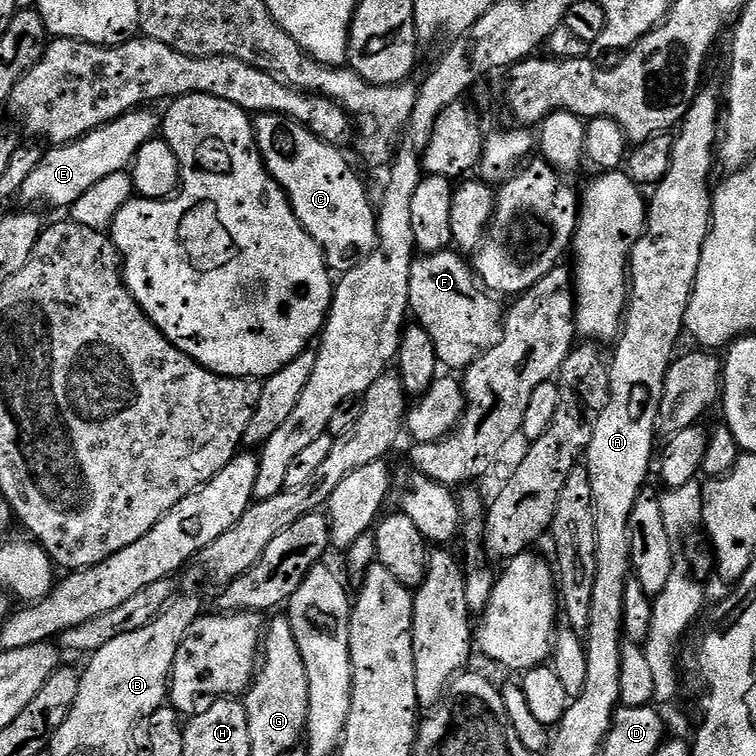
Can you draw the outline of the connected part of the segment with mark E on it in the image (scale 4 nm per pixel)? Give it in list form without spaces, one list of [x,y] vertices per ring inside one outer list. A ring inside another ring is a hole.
[[[152,110],[127,112],[111,124],[95,128],[81,140],[49,147],[38,166],[34,166],[30,178],[22,182],[19,199],[29,200],[32,204],[49,204],[52,208],[71,209],[72,204],[78,202],[78,198],[86,194],[90,186],[94,186],[94,182],[102,182],[102,178],[110,178],[110,174],[125,171],[136,157],[136,151],[157,135],[156,127],[159,124],[161,127],[161,117],[159,120],[154,113],[148,111]]]

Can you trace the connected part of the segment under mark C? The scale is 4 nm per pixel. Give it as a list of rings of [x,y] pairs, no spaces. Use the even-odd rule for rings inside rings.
[[[257,115],[254,131],[265,168],[287,194],[302,227],[318,242],[329,269],[343,274],[361,264],[376,245],[377,209],[368,201],[359,174],[348,165],[341,149],[318,139],[308,127],[288,116]]]

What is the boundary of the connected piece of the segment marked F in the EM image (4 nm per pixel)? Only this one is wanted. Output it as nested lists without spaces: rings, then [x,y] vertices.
[[[456,250],[430,252],[413,259],[410,270],[411,315],[430,334],[436,357],[448,370],[469,368],[484,349],[491,348],[500,339],[502,331],[501,301],[481,287],[469,261],[459,255],[463,256]]]

